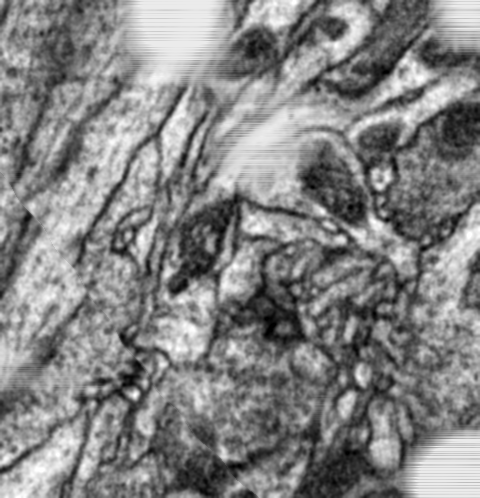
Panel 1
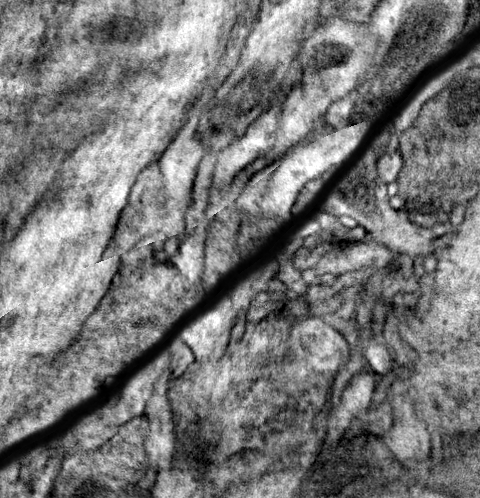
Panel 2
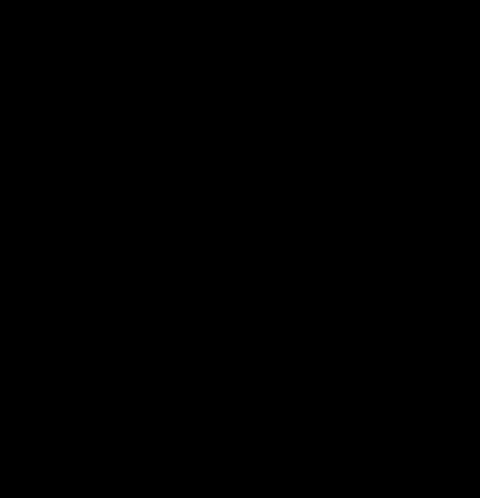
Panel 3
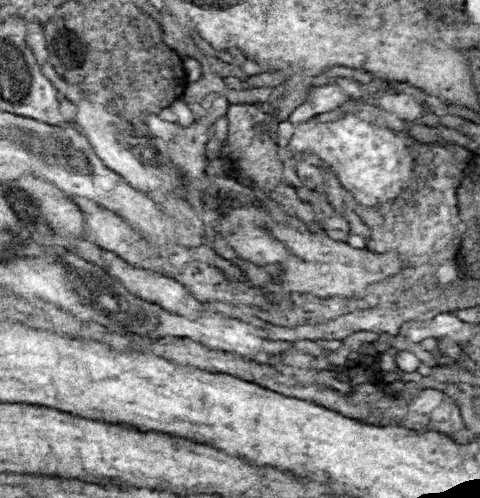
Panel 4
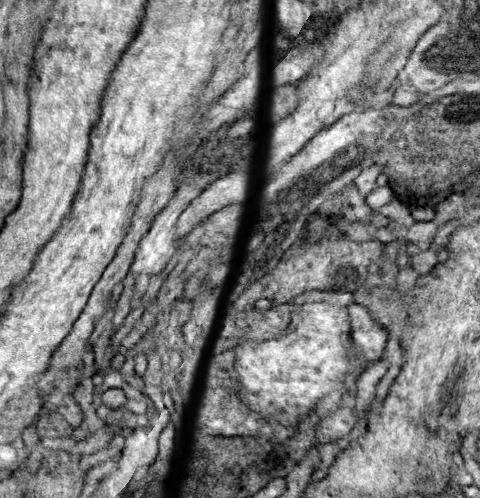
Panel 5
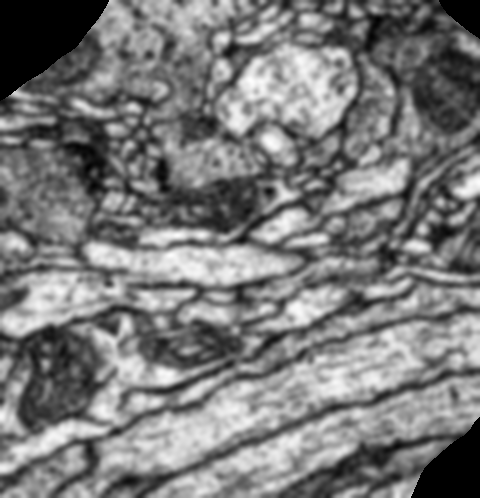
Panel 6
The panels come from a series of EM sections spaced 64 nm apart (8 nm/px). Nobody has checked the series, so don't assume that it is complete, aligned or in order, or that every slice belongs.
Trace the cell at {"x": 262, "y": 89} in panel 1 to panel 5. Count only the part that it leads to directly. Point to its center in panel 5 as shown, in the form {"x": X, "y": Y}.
{"x": 236, "y": 189}

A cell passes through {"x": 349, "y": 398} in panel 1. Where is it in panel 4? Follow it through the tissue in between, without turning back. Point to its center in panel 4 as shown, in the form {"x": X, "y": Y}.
{"x": 404, "y": 106}

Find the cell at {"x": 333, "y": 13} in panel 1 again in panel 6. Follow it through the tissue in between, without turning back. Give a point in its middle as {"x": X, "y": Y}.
{"x": 55, "y": 371}

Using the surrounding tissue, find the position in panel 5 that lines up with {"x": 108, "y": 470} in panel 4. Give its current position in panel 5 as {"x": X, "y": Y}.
{"x": 47, "y": 76}

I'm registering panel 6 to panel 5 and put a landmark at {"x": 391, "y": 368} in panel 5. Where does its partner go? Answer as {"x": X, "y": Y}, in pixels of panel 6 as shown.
{"x": 229, "y": 34}

